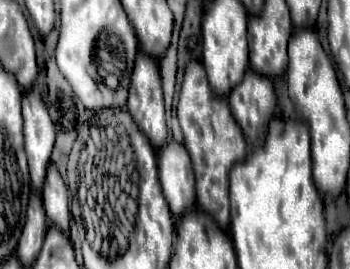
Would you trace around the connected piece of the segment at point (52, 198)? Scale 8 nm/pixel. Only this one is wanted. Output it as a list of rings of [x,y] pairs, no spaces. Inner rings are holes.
[[[49,165],[41,197],[43,197],[43,205],[45,205],[45,213],[47,213],[49,221],[53,225],[57,225],[63,233],[69,233],[69,219],[71,219],[69,189],[63,183],[57,167],[53,167],[53,165]]]

